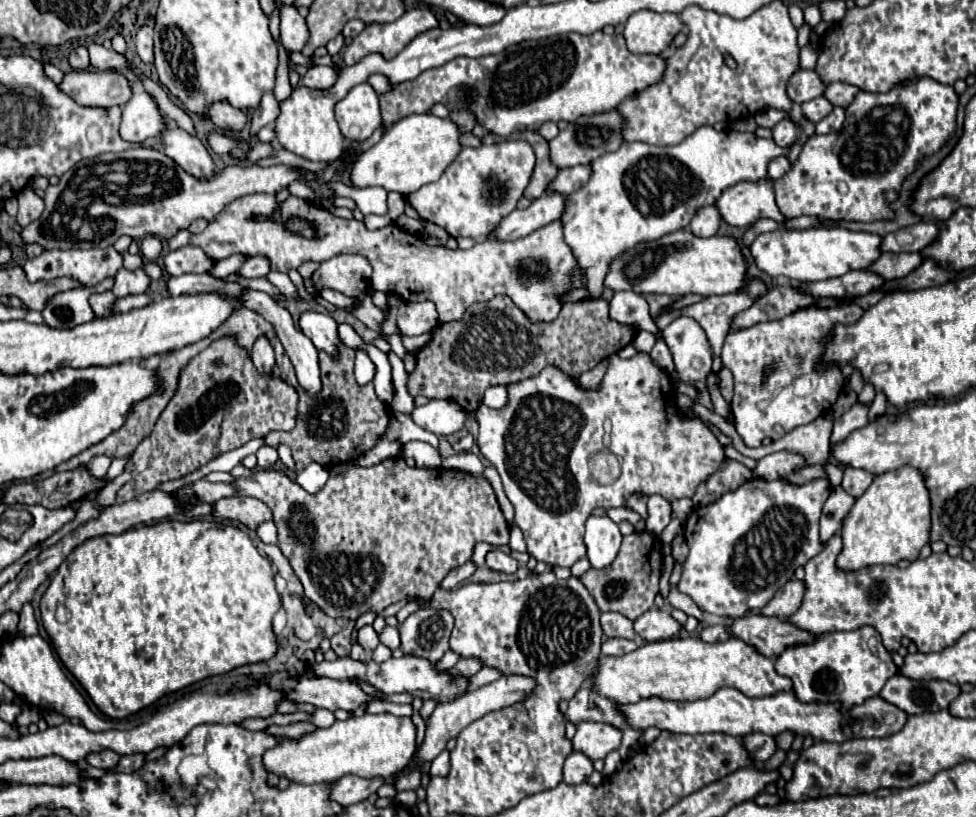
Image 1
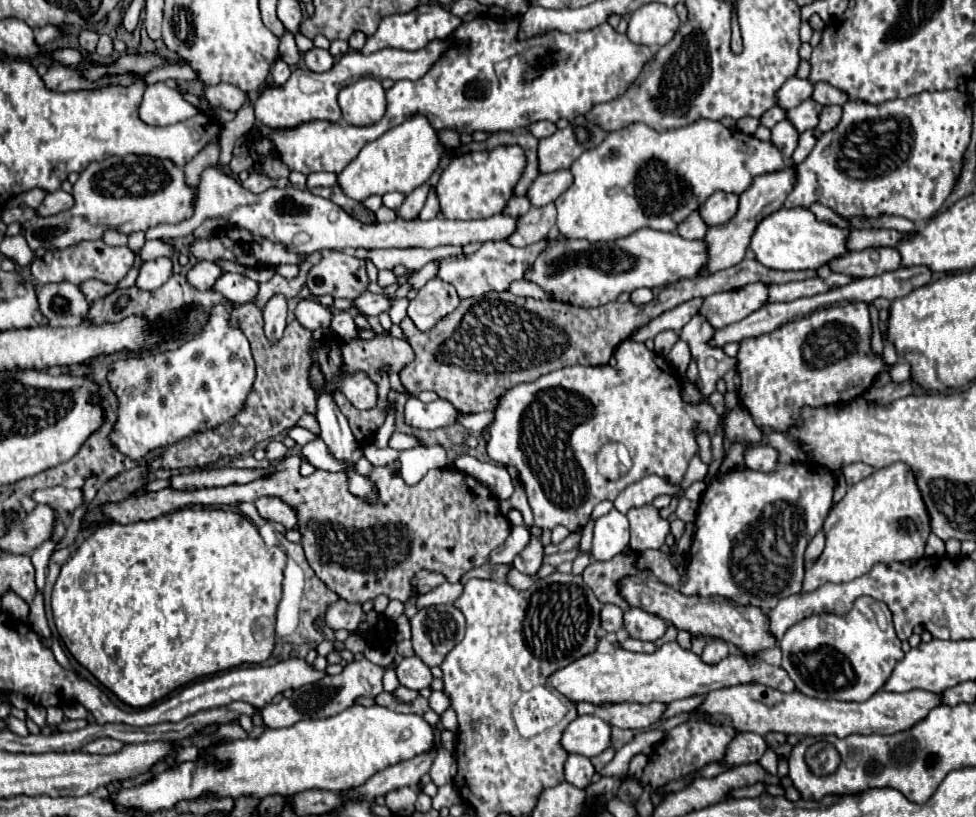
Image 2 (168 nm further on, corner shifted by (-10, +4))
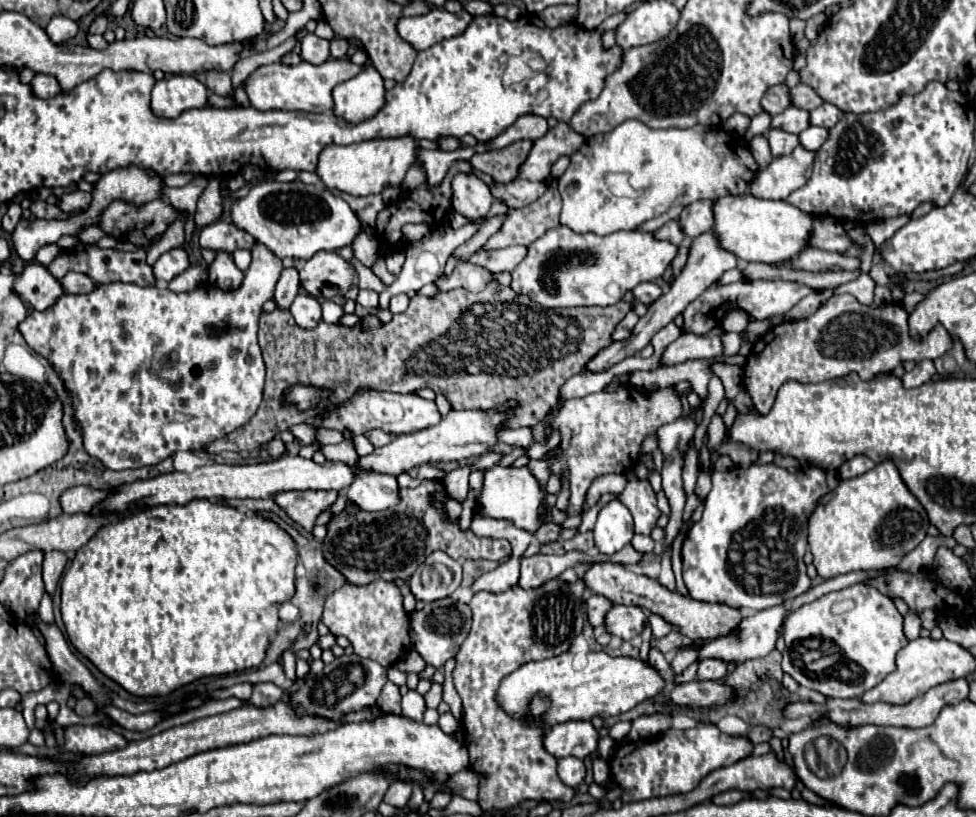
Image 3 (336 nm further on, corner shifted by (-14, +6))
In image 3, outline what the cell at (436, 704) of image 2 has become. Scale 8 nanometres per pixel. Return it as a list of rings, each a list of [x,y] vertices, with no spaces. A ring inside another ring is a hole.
[[[408,691],[402,697],[402,715],[404,717],[410,717],[414,721],[422,721],[424,711],[426,711],[426,703],[424,703],[424,697],[420,693]]]

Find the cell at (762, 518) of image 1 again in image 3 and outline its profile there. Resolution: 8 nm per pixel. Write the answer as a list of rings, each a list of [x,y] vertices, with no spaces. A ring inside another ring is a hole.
[[[774,463],[734,467],[724,473],[714,471],[702,517],[692,525],[682,543],[682,571],[688,595],[698,601],[728,603],[738,609],[750,607],[762,611],[808,591],[812,579],[806,575],[806,565],[802,561],[808,549],[808,519],[828,491],[826,471],[814,465],[796,473]]]

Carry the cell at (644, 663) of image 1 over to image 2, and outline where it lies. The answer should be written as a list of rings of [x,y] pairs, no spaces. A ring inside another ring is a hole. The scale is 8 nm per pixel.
[[[676,641],[658,647],[652,655],[632,653],[626,649],[614,649],[612,653],[592,651],[590,655],[584,655],[582,659],[576,659],[574,663],[558,669],[554,675],[550,675],[546,683],[550,683],[550,687],[568,697],[572,703],[586,701],[592,705],[626,701],[642,705],[652,701],[672,703],[676,699],[686,699],[692,695],[710,693],[714,689],[734,687],[740,683],[762,683],[778,691],[794,691],[794,683],[788,673],[782,667],[768,665],[760,657],[748,659],[732,651],[724,661],[710,667],[692,651],[684,651]]]

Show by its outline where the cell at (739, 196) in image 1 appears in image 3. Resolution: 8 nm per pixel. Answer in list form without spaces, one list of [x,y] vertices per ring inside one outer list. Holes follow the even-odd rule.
[[[704,199],[688,205],[680,215],[682,229],[688,237],[696,237],[714,227],[714,201]]]

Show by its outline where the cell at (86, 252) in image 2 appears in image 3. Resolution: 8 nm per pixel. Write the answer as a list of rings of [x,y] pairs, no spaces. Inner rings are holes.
[[[76,243],[72,249],[62,251],[50,265],[48,271],[62,279],[66,273],[76,271],[92,277],[98,285],[106,283],[136,283],[136,285],[154,285],[154,275],[152,267],[146,265],[146,251],[144,249],[134,249],[134,251],[120,251],[120,249],[102,249],[98,245],[88,245],[88,243]]]

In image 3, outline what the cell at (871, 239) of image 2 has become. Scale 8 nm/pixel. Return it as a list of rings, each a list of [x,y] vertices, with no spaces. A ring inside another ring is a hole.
[[[816,217],[814,219],[814,245],[826,251],[844,253],[854,245],[854,241],[846,235],[844,227],[832,217]]]

